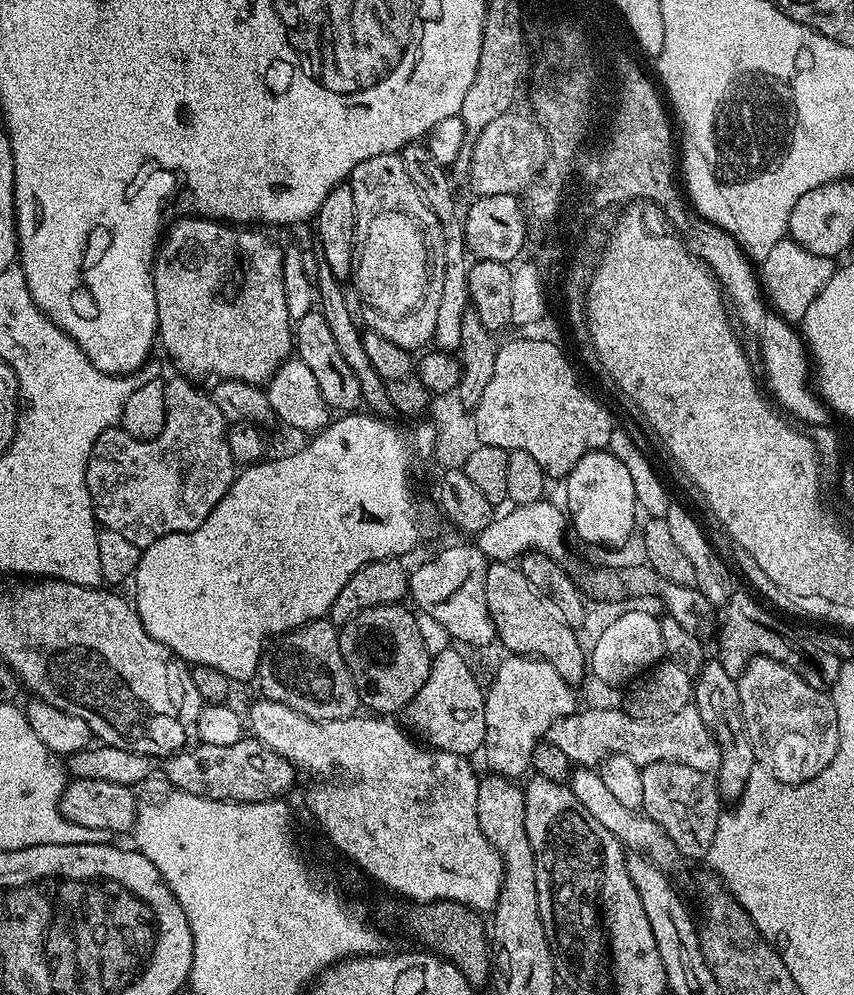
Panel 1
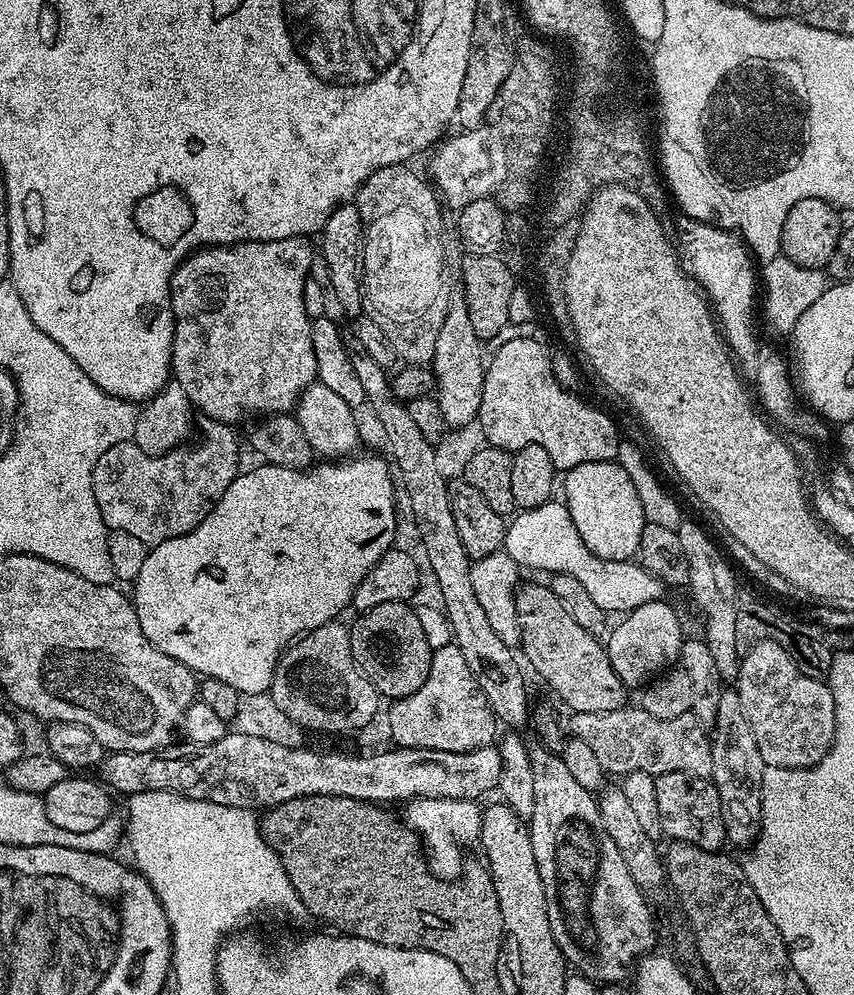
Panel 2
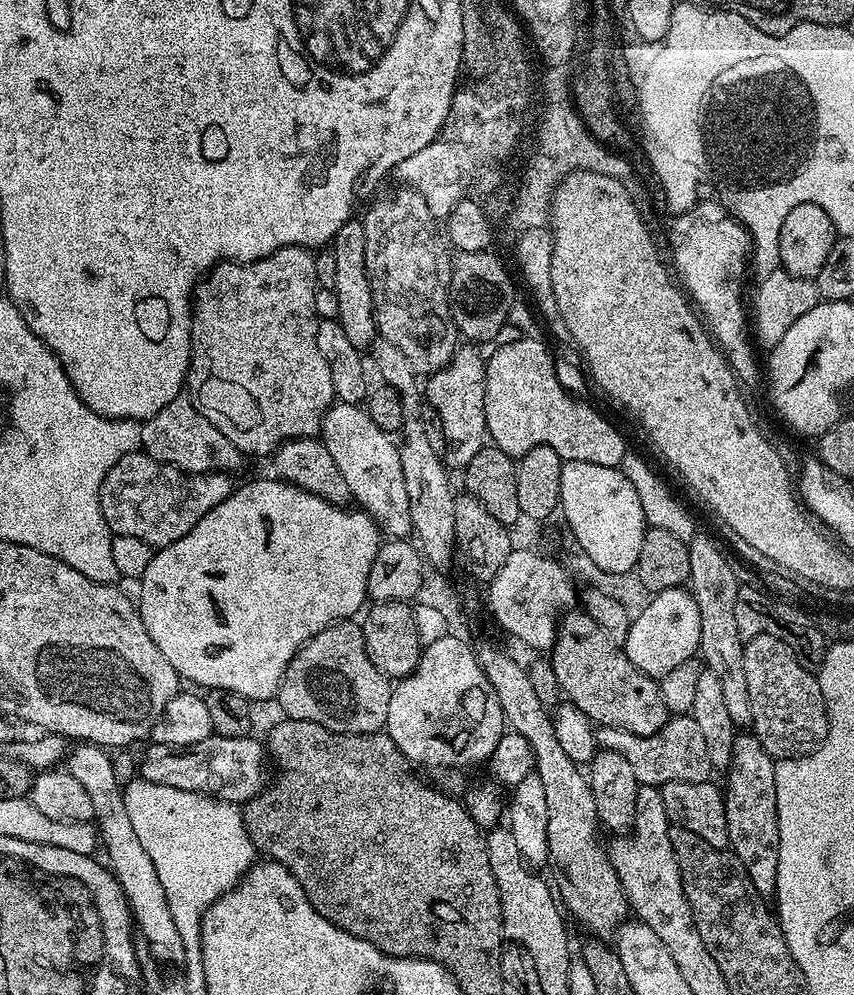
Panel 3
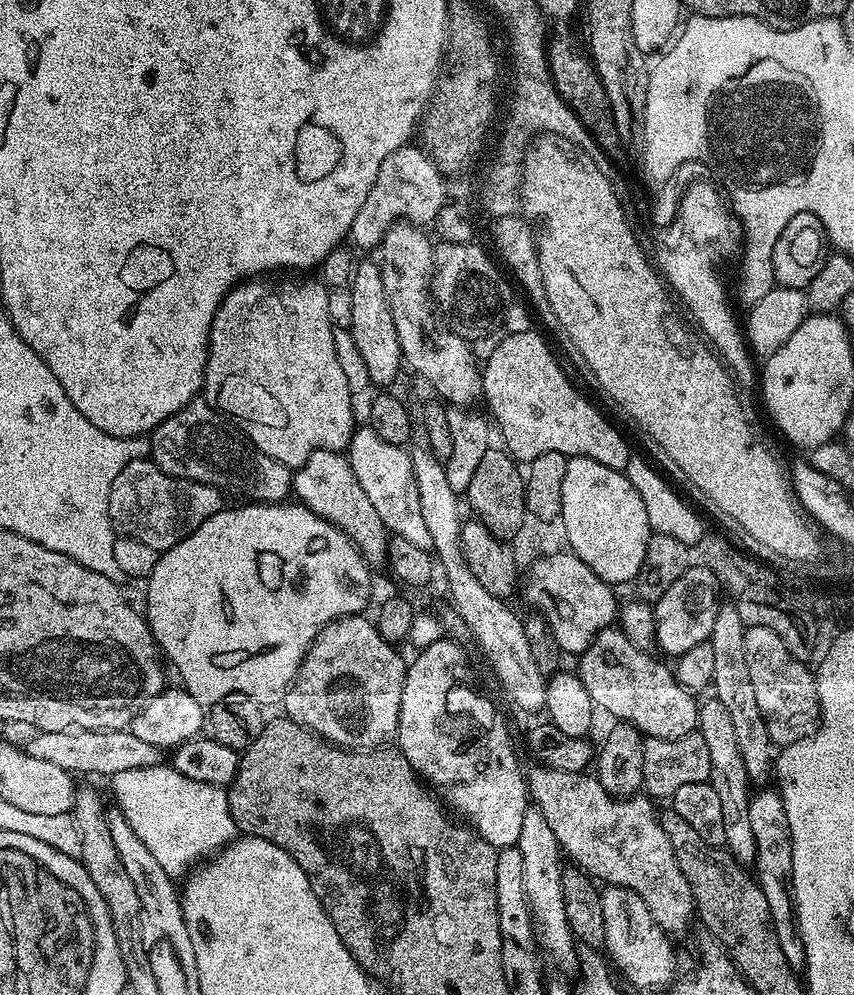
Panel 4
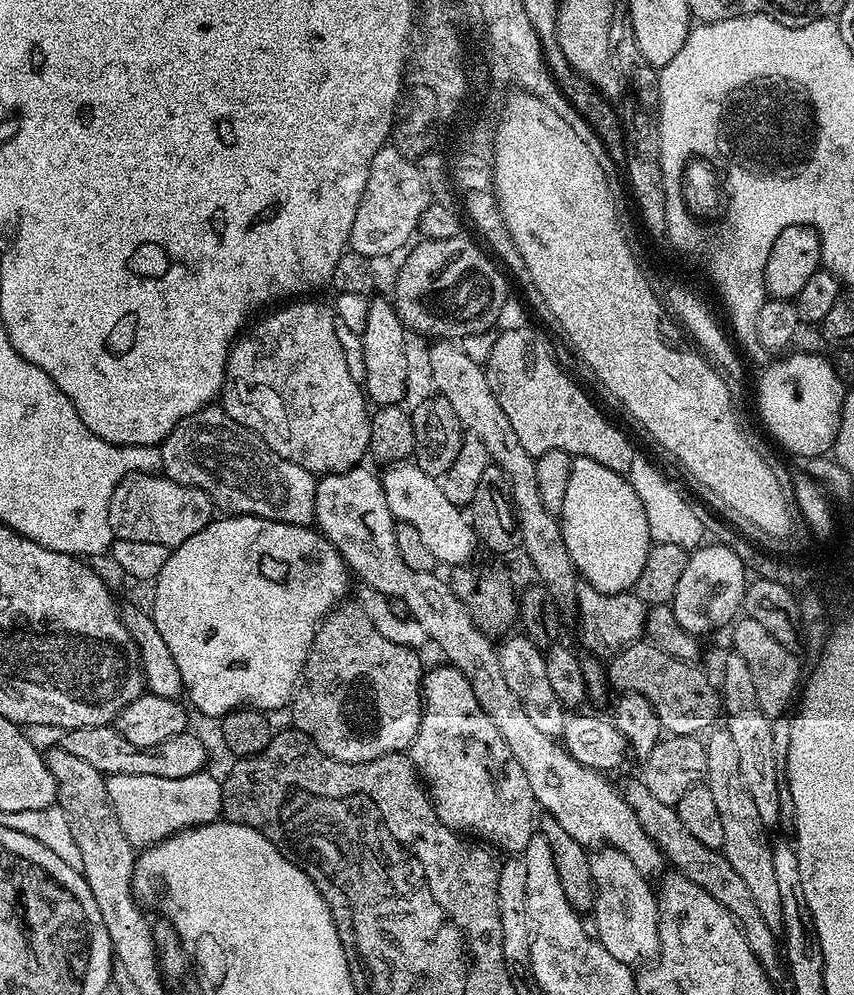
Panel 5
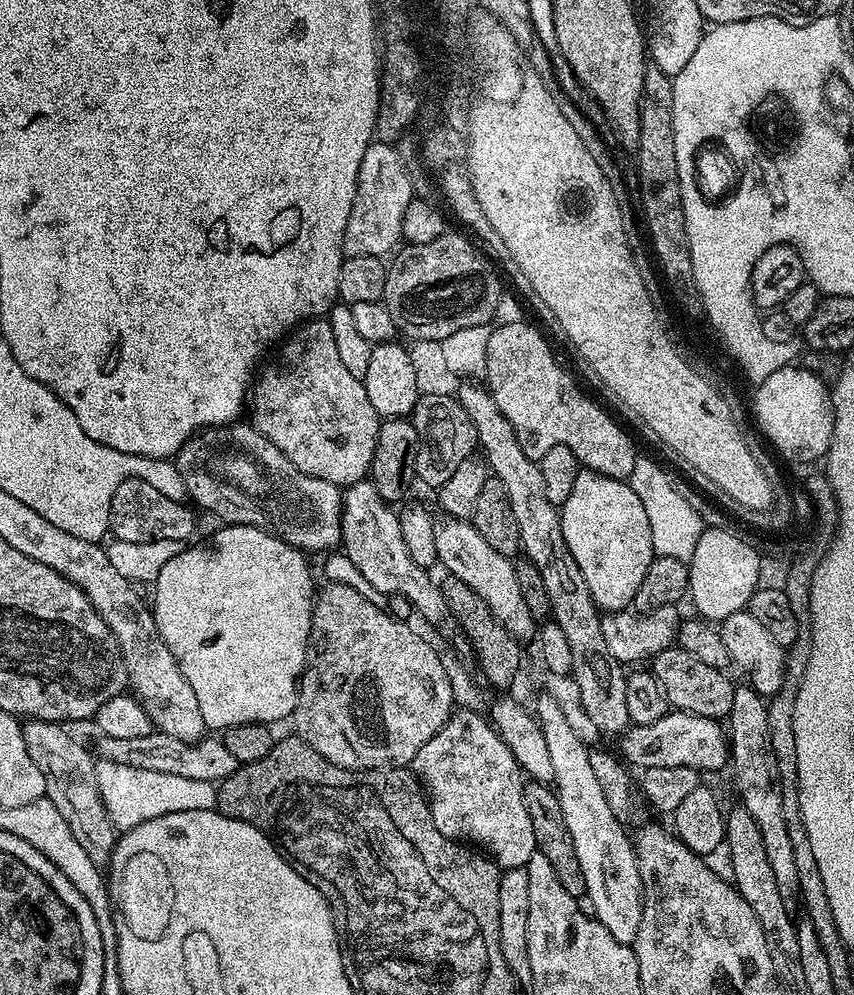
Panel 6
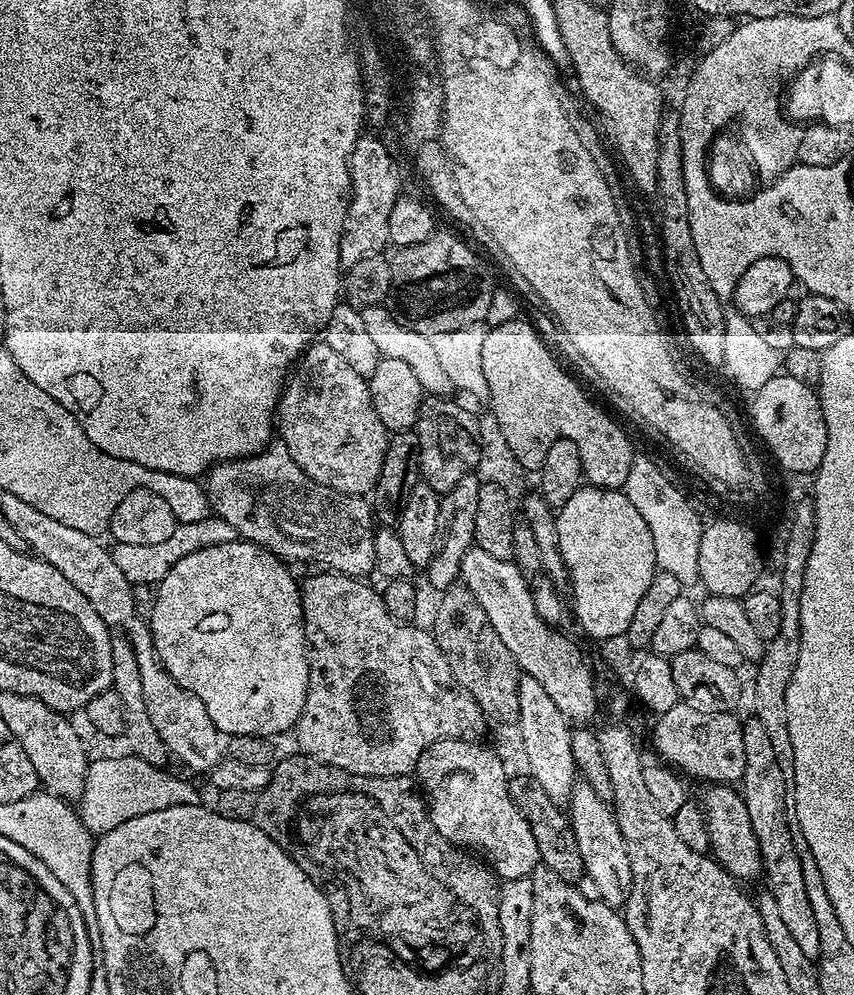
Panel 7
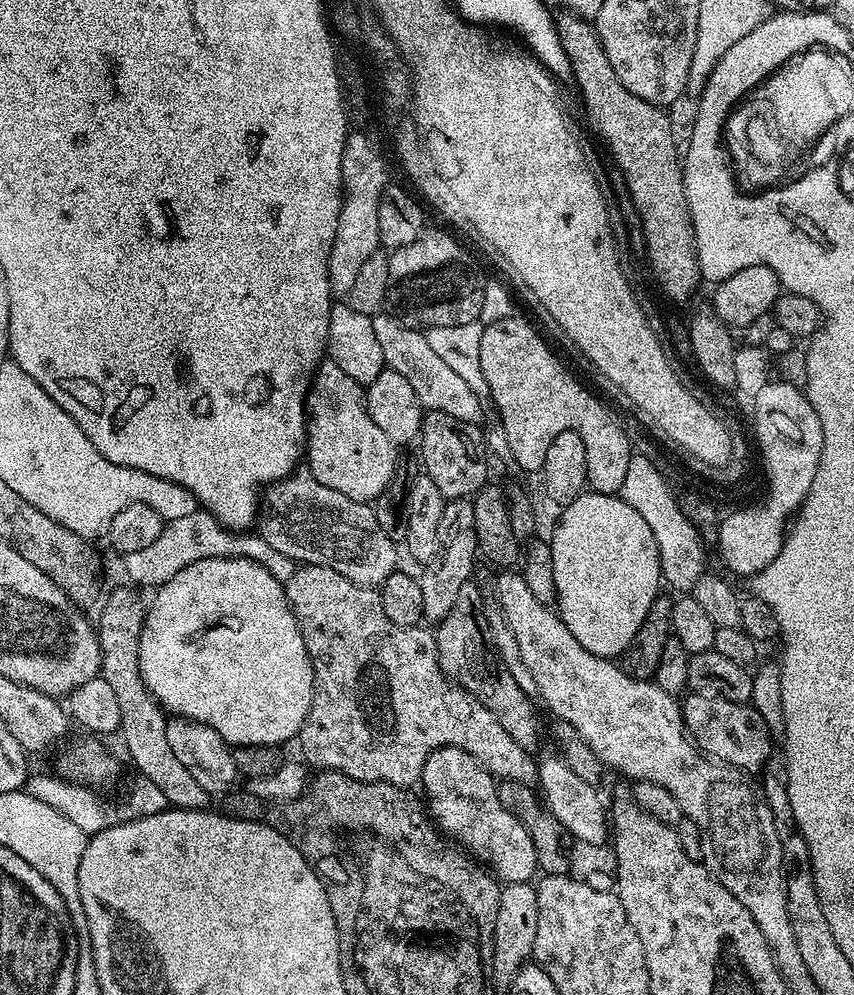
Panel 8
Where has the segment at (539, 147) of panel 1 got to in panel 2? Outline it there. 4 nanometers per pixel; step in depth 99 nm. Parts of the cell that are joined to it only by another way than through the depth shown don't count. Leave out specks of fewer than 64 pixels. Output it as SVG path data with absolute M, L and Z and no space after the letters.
M471 130L471 136L467 136L464 131L456 136L451 136L449 135L435 149L436 153L434 153L435 151L431 153L433 156L430 180L437 193L442 197L443 203L447 207L449 204L453 210L459 210L470 206L470 202L485 199L485 192L496 187L501 177L504 176L504 156L501 155L501 146L492 132Z

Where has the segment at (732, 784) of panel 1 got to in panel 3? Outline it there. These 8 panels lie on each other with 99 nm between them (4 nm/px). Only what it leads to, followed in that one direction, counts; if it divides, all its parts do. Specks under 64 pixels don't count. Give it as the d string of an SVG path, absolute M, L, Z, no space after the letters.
M755 734L737 735L726 775L728 781L722 784L724 805L726 806L726 826L728 827L728 843L731 851L742 862L746 874L750 874L750 882L754 882L754 890L765 898L775 897L776 879L778 878L778 822L776 821L776 795L774 794L774 770L776 760L758 742Z

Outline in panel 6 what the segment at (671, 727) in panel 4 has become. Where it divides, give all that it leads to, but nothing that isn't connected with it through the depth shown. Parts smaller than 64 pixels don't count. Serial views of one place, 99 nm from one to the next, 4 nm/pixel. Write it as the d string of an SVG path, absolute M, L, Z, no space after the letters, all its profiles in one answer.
M673 646L662 650L650 661L650 671L673 709L693 712L696 716L708 716L712 720L727 717L730 706L734 706L734 684L724 677L725 673L714 666L706 666L686 650Z

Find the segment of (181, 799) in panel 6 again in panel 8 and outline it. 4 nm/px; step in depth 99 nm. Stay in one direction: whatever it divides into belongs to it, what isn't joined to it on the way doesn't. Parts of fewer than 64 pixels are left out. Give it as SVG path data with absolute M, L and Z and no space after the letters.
M33 771L28 777L28 781L23 786L23 791L30 794L30 798L38 798L38 802L46 802L62 818L67 818L69 822L74 822L78 830L82 830L88 837L96 835L97 832L106 830L115 824L125 824L127 820L136 820L139 816L149 816L158 814L169 807L166 794L154 786L154 782L143 778L136 778L132 784L132 789L128 792L128 797L121 804L115 804L112 800L103 800L99 796L95 787L86 784L74 784L71 781L61 778L59 775L51 774L47 776L44 772Z

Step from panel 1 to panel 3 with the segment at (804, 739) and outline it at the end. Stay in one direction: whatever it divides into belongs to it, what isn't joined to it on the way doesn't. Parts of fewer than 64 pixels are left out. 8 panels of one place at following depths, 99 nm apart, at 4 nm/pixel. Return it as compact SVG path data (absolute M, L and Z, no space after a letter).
M761 634L745 643L744 665L746 690L750 690L750 728L766 754L785 760L813 752L830 730L817 673L806 670L786 642L770 634Z

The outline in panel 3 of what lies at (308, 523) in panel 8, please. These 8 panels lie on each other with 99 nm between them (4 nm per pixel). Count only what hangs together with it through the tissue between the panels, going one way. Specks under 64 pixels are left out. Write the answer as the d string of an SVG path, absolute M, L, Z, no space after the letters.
M187 395L175 396L158 414L142 423L142 448L160 464L169 464L183 472L227 472L235 473L242 460L242 453L236 449L198 410Z

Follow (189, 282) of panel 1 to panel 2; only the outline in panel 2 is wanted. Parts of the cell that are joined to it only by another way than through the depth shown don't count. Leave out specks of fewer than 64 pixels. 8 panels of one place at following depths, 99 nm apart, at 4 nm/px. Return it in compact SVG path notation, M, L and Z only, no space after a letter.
M309 237L278 238L277 240L244 240L241 244L198 248L188 259L174 270L172 275L172 314L176 317L174 342L172 343L172 376L174 383L182 386L188 401L197 413L205 412L212 422L235 425L247 412L256 414L288 414L296 407L296 401L317 379L314 342L310 342L313 317L306 314L304 287L310 279L308 271L312 265L314 248Z

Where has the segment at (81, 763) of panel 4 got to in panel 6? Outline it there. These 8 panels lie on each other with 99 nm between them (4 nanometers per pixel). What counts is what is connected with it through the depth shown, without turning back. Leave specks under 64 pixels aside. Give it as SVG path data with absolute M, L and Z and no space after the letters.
M153 730L142 738L110 738L100 736L94 752L99 759L118 762L122 766L138 766L138 770L158 770L158 774L178 774L178 778L198 778L219 782L237 770L236 759L226 750L223 739L201 738L196 743L182 742Z

